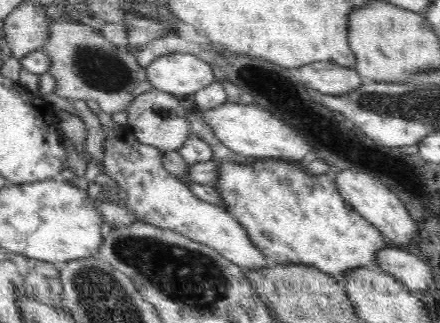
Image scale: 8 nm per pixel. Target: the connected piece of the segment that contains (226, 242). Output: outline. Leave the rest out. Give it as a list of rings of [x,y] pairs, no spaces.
[[[105,126],[102,132],[104,134],[102,143],[105,151],[105,157],[102,160],[104,163],[102,179],[107,179],[109,183],[123,195],[122,203],[135,214],[136,221],[143,221],[144,223],[149,223],[159,228],[179,232],[195,242],[216,249],[223,257],[236,263],[244,270],[263,269],[263,267],[270,267],[273,264],[272,260],[265,256],[263,252],[259,251],[259,248],[253,245],[251,238],[248,237],[247,231],[244,230],[243,225],[239,224],[239,221],[233,214],[229,213],[229,211],[225,211],[221,206],[199,199],[190,191],[187,184],[184,184],[180,178],[176,178],[164,169],[163,150],[147,144],[140,144],[137,149],[133,145],[125,142],[125,138],[121,138],[122,141],[118,145],[115,142],[115,137],[118,134],[122,134],[123,130],[121,129],[117,130],[116,128]]]

